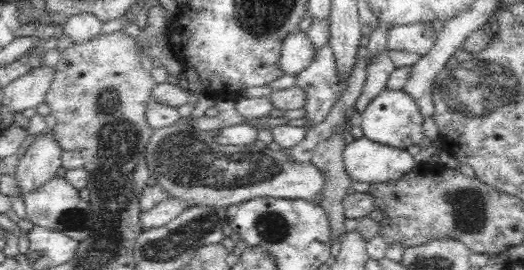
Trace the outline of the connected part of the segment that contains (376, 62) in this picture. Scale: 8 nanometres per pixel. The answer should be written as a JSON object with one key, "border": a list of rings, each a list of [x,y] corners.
{"border":[[[387,51],[380,53],[378,57],[374,57],[372,63],[368,63],[368,67],[366,67],[366,72],[368,73],[367,85],[355,104],[357,105],[358,112],[364,111],[368,103],[378,93],[381,93],[382,89],[387,88],[388,81],[390,80],[389,76],[396,68],[396,64],[391,60]]]}

